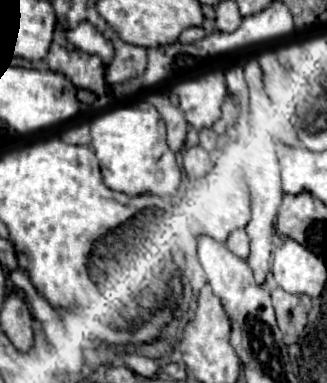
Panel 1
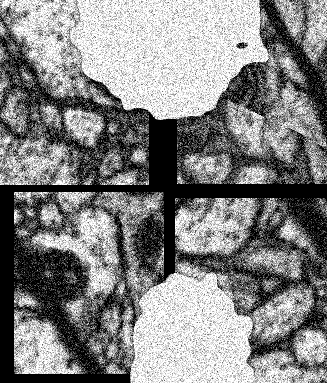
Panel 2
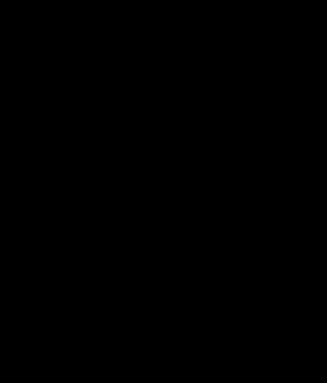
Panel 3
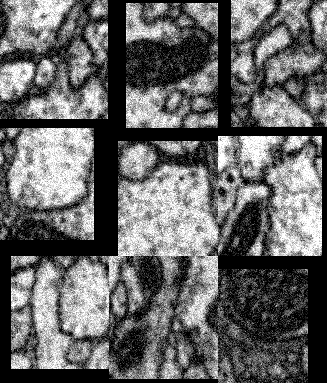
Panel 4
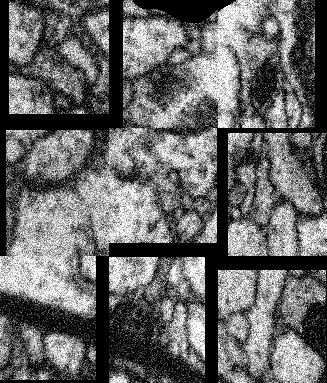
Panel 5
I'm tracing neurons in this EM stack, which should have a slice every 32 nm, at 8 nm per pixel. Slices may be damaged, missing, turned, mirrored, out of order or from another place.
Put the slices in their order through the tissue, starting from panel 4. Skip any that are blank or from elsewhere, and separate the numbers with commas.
4, 2, 5, 1

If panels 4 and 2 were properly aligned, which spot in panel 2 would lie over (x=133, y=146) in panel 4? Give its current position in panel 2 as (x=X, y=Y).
(x=316, y=330)

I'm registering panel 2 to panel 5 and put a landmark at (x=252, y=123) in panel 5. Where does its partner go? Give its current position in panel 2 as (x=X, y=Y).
(x=138, y=276)

